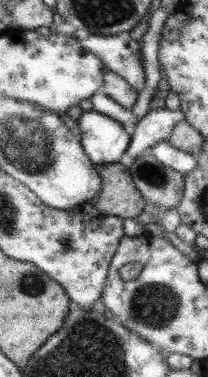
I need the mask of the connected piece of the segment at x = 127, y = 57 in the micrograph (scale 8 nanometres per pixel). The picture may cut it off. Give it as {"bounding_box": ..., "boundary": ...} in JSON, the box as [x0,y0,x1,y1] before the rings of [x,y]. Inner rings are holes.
{"bounding_box":[78,31,145,93],"boundary":[[[130,31],[115,36],[78,33],[78,43],[97,55],[109,71],[121,75],[138,93],[145,86],[145,73],[139,62],[141,41],[130,37]]]}

